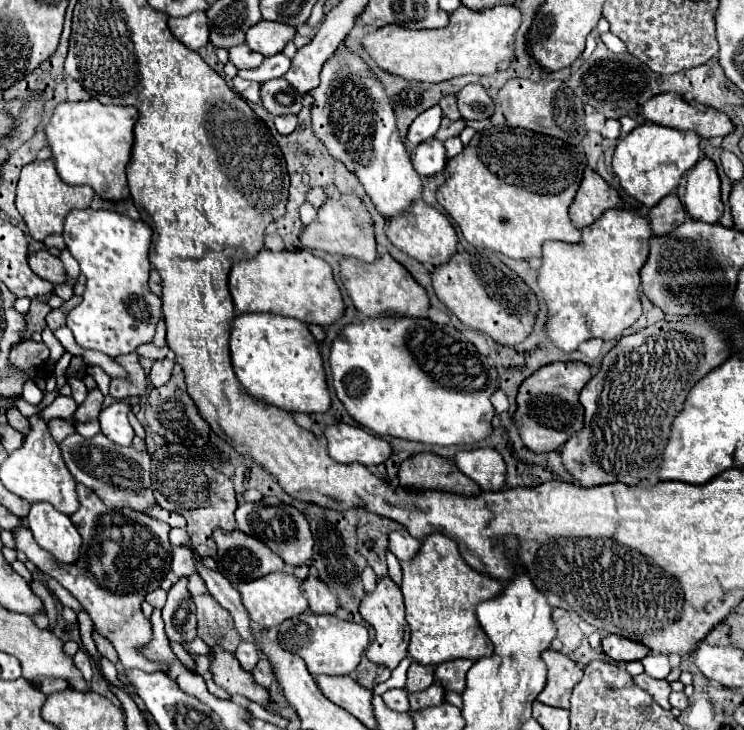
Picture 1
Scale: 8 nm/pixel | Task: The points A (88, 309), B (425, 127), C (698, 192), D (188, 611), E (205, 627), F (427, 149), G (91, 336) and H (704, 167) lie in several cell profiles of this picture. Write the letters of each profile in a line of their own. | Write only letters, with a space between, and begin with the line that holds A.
A G
B
C H
D
E
F

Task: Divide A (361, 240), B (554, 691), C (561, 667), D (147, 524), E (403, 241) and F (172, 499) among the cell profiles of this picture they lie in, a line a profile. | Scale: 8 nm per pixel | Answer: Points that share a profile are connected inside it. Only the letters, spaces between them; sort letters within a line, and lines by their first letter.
A
B C
D
E
F

